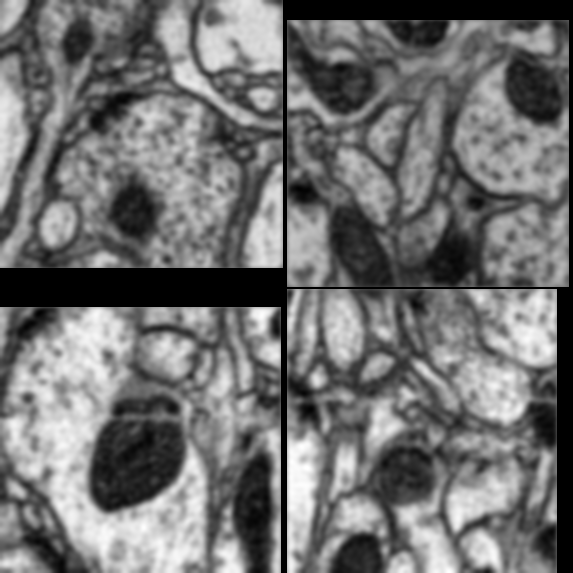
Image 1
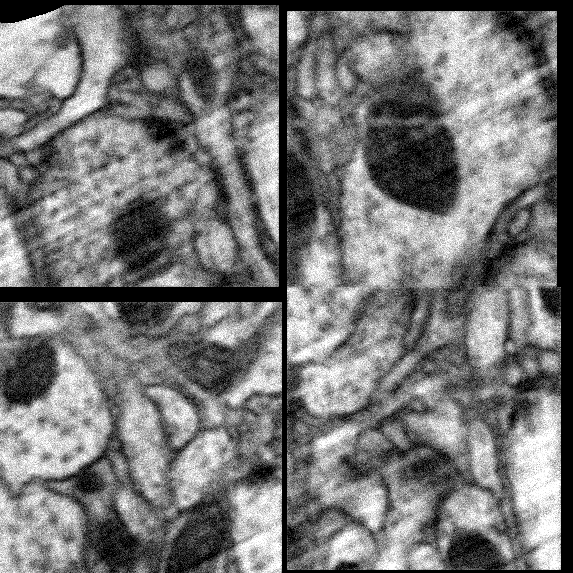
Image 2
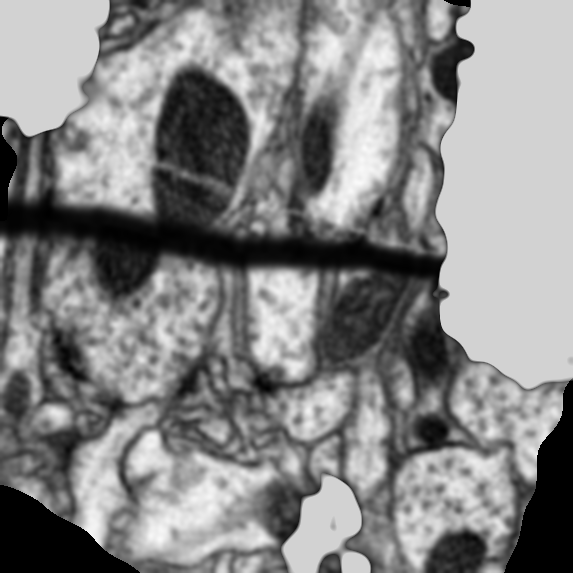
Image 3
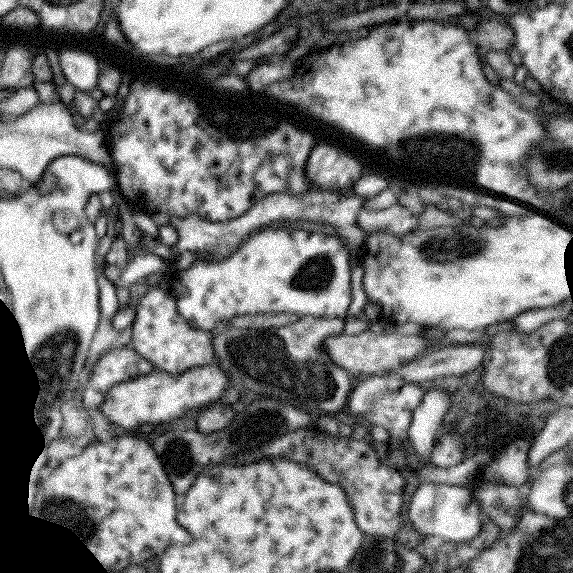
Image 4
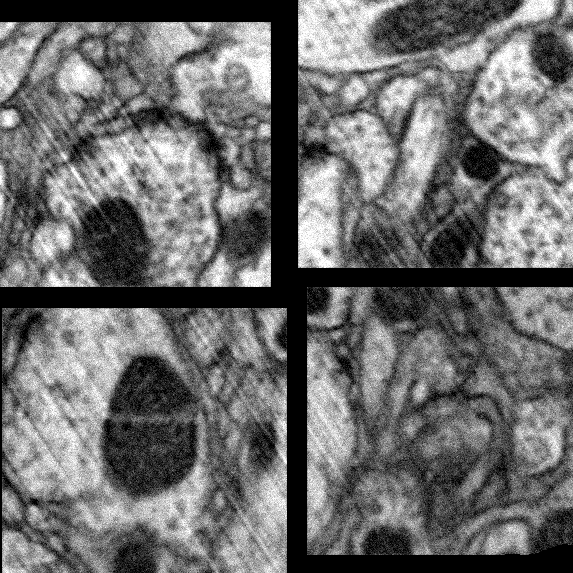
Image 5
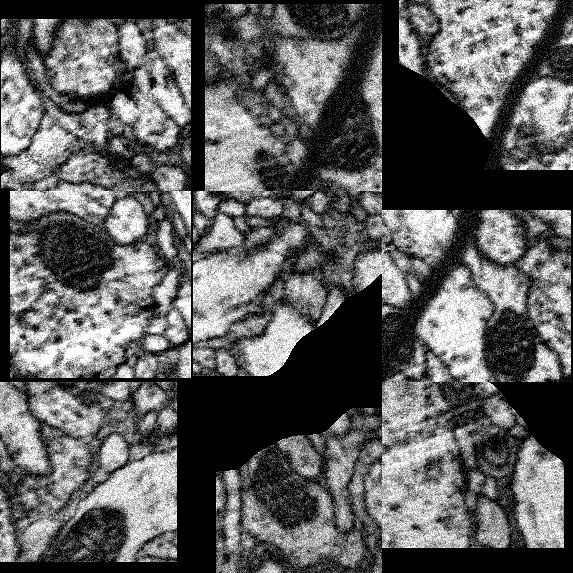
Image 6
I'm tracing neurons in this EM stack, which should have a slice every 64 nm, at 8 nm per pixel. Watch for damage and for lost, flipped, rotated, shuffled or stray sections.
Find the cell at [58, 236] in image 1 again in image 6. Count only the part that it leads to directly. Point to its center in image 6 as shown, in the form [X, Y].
[127, 222]

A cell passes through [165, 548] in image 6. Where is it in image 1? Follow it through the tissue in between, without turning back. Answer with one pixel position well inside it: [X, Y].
[377, 49]

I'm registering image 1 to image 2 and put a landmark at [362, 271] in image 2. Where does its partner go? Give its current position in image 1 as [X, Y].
[187, 567]

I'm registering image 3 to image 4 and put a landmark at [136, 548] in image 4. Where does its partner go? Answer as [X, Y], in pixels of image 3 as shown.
[500, 497]

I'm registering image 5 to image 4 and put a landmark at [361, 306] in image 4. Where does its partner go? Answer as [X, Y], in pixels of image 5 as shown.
[337, 340]

